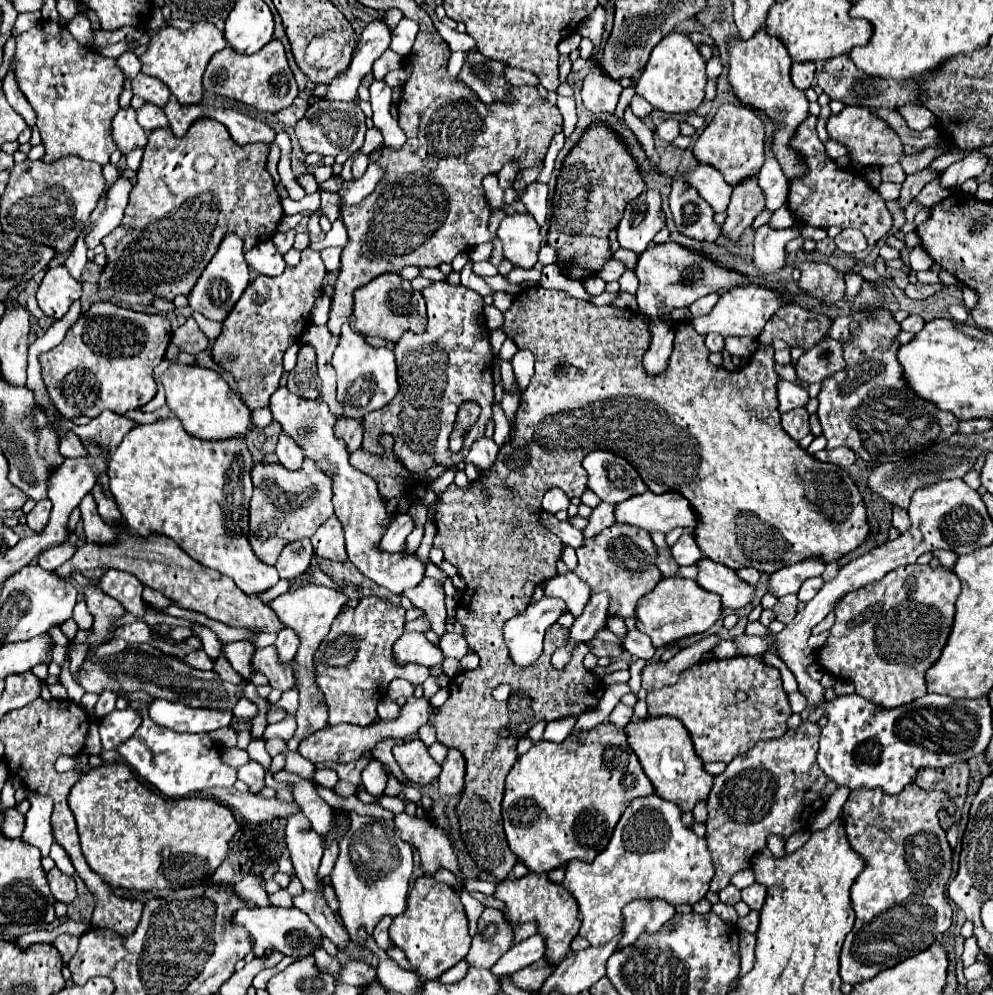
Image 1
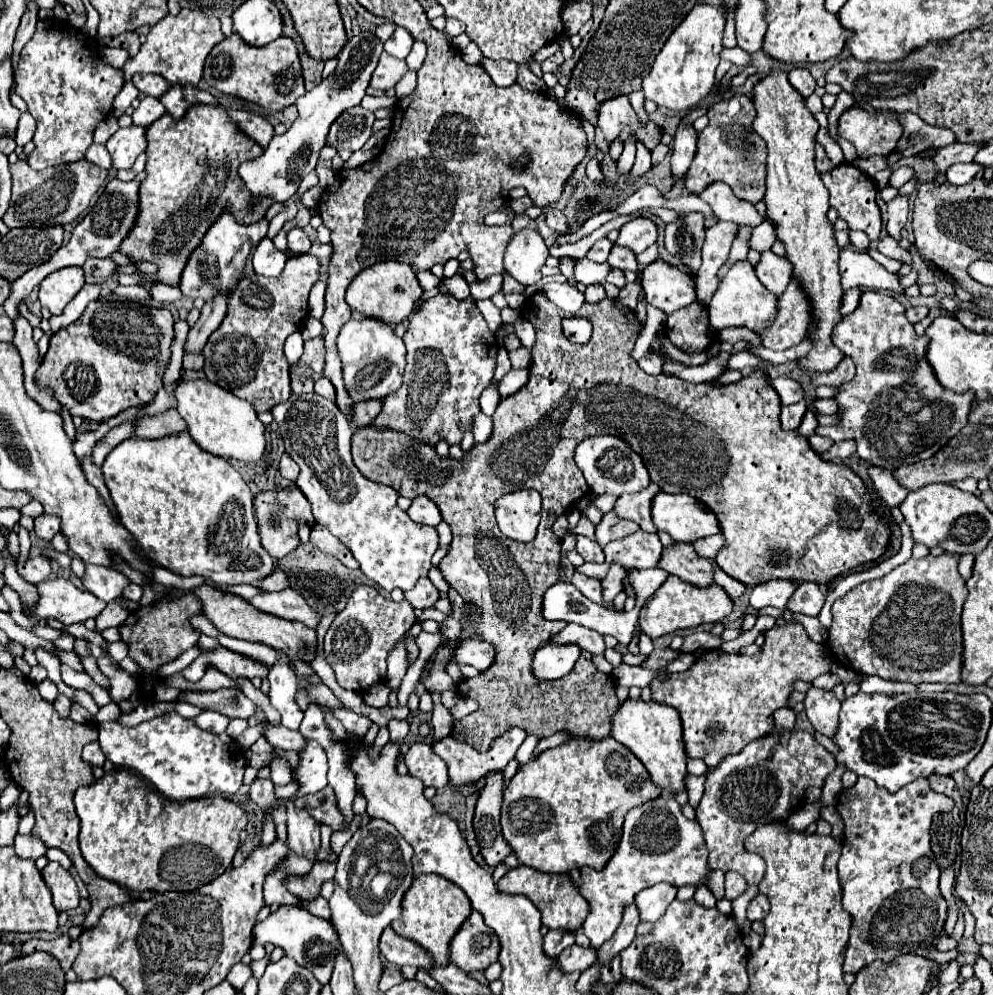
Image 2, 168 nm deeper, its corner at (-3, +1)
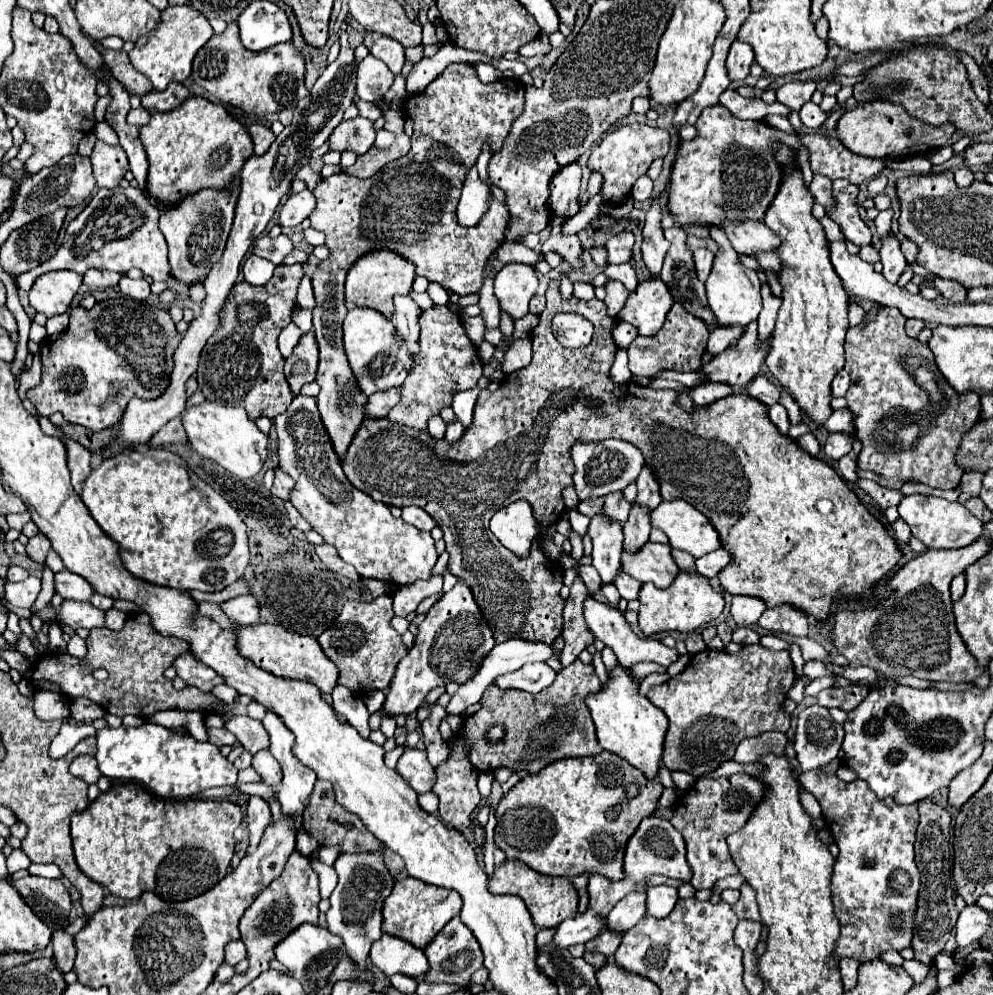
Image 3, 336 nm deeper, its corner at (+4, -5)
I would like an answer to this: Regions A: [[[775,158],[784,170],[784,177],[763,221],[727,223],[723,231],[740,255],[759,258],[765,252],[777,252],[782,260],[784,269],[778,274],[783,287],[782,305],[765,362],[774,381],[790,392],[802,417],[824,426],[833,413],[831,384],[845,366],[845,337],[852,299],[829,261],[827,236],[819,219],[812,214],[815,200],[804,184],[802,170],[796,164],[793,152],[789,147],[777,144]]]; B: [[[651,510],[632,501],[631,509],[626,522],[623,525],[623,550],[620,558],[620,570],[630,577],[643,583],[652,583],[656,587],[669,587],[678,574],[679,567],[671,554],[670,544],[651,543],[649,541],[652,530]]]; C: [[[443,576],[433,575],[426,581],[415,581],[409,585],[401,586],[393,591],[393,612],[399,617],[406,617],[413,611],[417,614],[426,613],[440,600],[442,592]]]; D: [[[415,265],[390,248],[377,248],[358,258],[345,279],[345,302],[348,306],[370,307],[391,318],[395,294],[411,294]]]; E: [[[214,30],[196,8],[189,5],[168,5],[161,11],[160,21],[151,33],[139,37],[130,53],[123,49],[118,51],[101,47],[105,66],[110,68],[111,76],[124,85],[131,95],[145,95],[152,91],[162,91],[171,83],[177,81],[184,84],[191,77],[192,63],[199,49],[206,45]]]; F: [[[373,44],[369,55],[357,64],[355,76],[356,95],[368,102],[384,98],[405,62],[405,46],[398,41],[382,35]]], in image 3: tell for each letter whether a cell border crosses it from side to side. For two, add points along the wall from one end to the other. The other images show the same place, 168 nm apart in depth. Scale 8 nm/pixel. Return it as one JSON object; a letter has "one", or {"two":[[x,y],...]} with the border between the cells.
{"A":{"two":[[763,221],[782,239],[782,245],[778,252]]},"B":{"two":[[648,539],[633,552],[624,549]]},"C":{"two":[[441,591],[426,596],[415,608],[416,610]]},"D":"one","E":{"two":[[128,53],[129,62],[149,80],[153,87]]},"F":{"two":[[369,54],[381,60],[394,76]]}}

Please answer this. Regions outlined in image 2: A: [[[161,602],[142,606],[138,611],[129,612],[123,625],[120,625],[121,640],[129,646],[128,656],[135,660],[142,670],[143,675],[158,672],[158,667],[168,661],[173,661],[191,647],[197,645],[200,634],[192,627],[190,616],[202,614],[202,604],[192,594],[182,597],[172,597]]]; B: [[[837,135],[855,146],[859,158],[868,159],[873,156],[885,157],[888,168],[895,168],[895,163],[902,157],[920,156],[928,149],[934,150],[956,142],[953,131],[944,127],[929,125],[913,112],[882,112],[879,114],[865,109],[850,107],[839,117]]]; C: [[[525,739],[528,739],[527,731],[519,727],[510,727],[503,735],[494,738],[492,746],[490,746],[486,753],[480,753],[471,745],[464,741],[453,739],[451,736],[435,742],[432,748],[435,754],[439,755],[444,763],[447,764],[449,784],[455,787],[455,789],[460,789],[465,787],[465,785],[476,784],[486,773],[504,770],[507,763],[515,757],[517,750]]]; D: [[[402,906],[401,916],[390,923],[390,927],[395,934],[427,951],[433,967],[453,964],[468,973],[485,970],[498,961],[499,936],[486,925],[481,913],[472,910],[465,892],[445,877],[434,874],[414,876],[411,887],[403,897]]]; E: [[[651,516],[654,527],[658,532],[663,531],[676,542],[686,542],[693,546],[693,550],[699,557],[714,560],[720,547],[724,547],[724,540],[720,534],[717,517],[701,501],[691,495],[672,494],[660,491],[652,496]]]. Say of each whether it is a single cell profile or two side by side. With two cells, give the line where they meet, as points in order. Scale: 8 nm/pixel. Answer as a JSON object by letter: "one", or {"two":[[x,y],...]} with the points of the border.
{"A":"one","B":{"two":[[894,112],[900,124],[901,133],[894,149],[885,157]]},"C":"one","D":{"two":[[472,910],[450,942],[450,963]]},"E":{"two":[[719,534],[702,536],[691,542]]}}

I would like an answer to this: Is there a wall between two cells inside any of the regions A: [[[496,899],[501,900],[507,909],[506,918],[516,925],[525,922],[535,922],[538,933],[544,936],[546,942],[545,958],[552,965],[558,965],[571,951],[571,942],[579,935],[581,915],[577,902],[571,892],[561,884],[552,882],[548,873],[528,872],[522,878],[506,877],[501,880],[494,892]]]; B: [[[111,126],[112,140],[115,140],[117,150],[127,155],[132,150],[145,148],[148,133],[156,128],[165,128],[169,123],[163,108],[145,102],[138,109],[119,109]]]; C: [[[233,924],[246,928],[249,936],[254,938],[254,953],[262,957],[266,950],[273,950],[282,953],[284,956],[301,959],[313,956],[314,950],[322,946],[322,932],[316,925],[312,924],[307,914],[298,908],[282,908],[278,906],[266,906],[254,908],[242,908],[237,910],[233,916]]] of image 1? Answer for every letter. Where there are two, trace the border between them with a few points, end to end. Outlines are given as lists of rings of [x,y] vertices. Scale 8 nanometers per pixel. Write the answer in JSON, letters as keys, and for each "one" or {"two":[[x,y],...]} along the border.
{"A":"one","B":{"two":[[135,109],[135,119],[147,133]]},"C":"one"}

